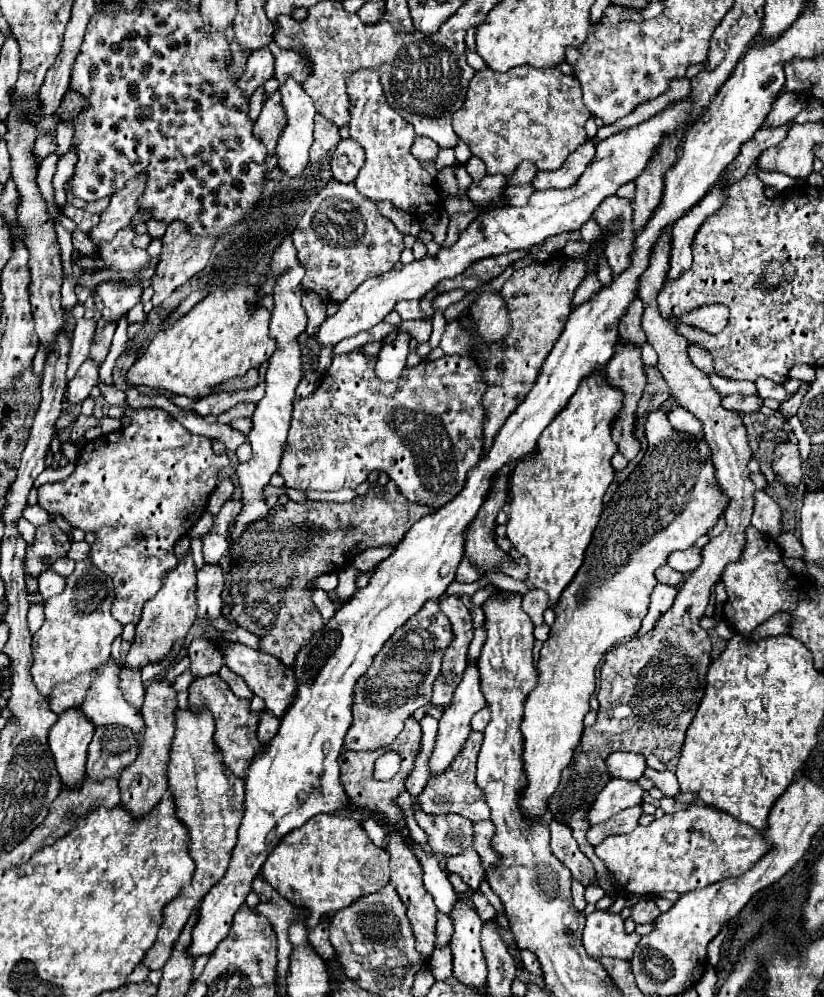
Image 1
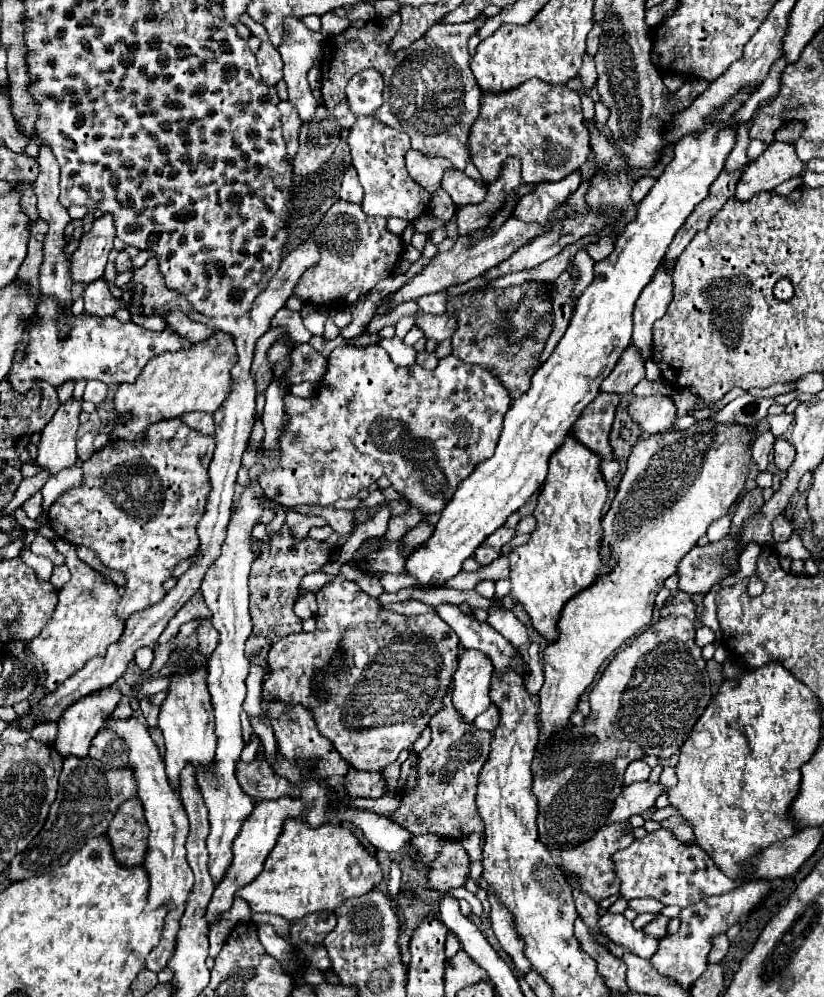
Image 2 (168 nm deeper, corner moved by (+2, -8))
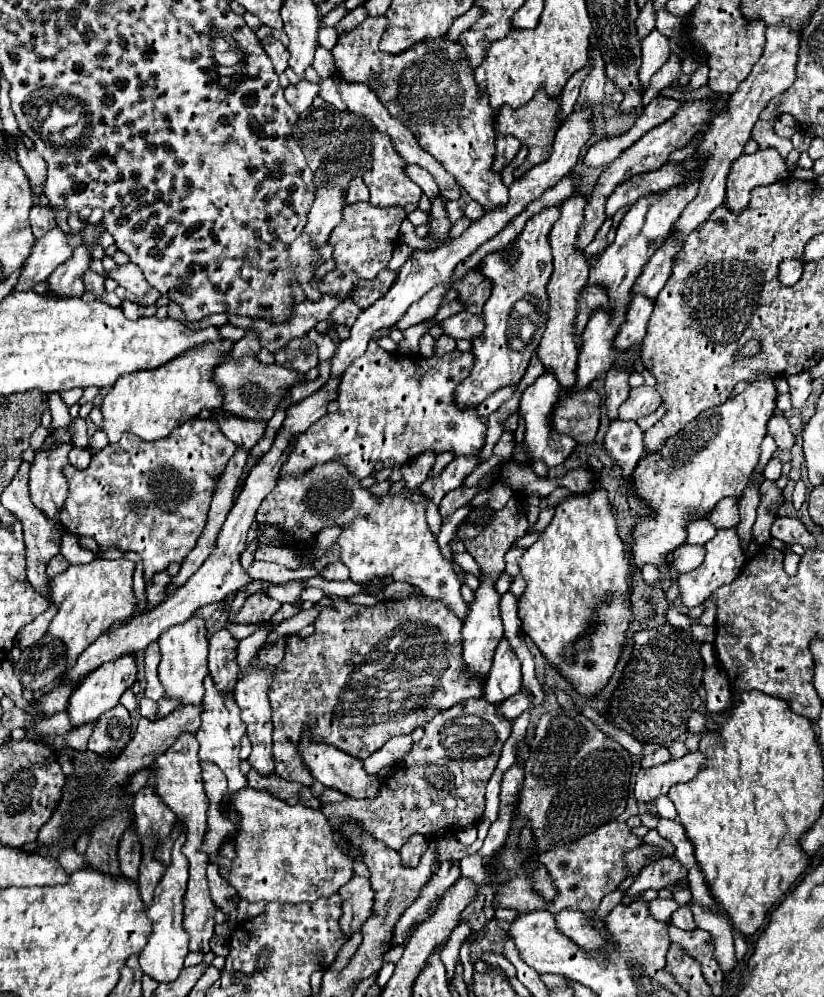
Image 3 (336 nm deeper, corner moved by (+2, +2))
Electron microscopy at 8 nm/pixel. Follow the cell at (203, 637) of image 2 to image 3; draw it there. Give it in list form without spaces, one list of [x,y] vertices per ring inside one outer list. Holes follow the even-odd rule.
[[[225,628],[209,638],[209,674],[213,676],[219,690],[225,686],[235,686],[239,666],[237,658],[233,658],[233,650],[237,644],[239,642]]]

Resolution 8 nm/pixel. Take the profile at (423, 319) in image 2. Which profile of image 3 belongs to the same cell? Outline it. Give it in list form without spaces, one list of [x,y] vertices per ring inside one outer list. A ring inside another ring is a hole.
[[[457,312],[449,318],[445,318],[441,322],[441,328],[447,336],[459,340],[459,338],[465,338],[465,340],[473,340],[477,334],[481,334],[481,316],[473,318],[473,314],[469,312]]]

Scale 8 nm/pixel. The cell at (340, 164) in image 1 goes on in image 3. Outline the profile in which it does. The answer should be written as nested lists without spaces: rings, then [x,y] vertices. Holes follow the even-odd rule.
[[[355,176],[349,182],[349,188],[345,192],[345,202],[353,204],[353,202],[361,202],[361,200],[369,200],[369,190],[367,190],[365,182],[359,176]]]

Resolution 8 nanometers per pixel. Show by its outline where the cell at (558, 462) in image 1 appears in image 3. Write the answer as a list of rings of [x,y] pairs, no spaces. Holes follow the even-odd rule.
[[[599,482],[593,484],[593,492],[587,494],[569,494],[555,506],[555,516],[549,526],[541,532],[539,540],[529,546],[519,558],[521,576],[527,584],[525,592],[517,600],[519,618],[523,622],[523,632],[539,646],[543,656],[555,666],[581,696],[591,696],[609,680],[615,670],[615,664],[621,656],[625,644],[625,632],[631,622],[631,602],[629,602],[629,584],[631,584],[631,564],[625,554],[625,544],[619,538],[617,522],[607,502],[607,492]],[[597,616],[599,624],[589,634],[591,652],[575,652],[573,642],[579,640],[589,630],[591,618]],[[563,654],[573,654],[573,664],[565,662]]]

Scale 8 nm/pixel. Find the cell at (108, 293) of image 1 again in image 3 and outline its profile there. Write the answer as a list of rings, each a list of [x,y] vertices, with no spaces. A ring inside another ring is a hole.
[[[89,270],[85,272],[85,278],[83,278],[83,284],[85,284],[85,290],[89,294],[93,294],[97,300],[105,294],[105,286],[103,286],[103,276],[99,276],[97,272]]]

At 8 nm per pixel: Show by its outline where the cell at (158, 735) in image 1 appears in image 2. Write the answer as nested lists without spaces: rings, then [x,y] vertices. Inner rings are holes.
[[[131,798],[119,806],[107,830],[113,856],[125,868],[135,868],[143,864],[145,858],[145,840],[149,836],[149,828],[145,824],[143,806],[139,798]]]

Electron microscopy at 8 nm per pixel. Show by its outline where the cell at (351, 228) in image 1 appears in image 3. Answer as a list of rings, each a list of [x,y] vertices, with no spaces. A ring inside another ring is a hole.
[[[369,202],[347,204],[343,208],[341,224],[335,226],[329,236],[329,244],[333,246],[335,268],[327,272],[321,280],[313,278],[311,286],[317,288],[321,294],[331,294],[341,300],[351,298],[353,288],[359,280],[373,280],[389,264],[403,218],[405,218],[405,210],[399,206],[375,208]]]

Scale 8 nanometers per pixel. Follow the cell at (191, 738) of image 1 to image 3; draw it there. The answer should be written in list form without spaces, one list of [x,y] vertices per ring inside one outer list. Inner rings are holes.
[[[189,618],[181,626],[173,626],[173,630],[165,630],[159,638],[161,648],[161,664],[159,664],[159,680],[165,690],[165,698],[179,700],[181,706],[193,704],[199,706],[205,696],[203,678],[209,674],[207,670],[207,636],[205,636],[205,620]]]

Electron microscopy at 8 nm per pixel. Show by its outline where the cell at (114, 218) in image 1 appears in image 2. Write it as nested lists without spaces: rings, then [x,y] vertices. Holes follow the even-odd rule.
[[[105,214],[93,222],[93,228],[81,238],[77,250],[71,256],[71,278],[81,286],[89,286],[103,276],[107,256],[113,250],[115,226],[113,216]]]

